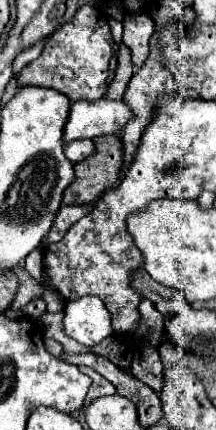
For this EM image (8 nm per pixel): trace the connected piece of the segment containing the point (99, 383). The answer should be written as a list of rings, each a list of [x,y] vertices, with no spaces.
[[[78,366],[78,368],[80,368],[80,372],[84,372],[84,374],[88,374],[88,376],[92,378],[92,386],[90,386],[90,390],[88,390],[88,394],[86,394],[84,406],[88,406],[92,400],[96,400],[96,398],[100,398],[100,396],[106,396],[106,394],[114,394],[114,392],[116,392],[114,386],[112,386],[106,378],[102,378],[96,370],[92,370],[92,368],[88,368],[88,366]]]

